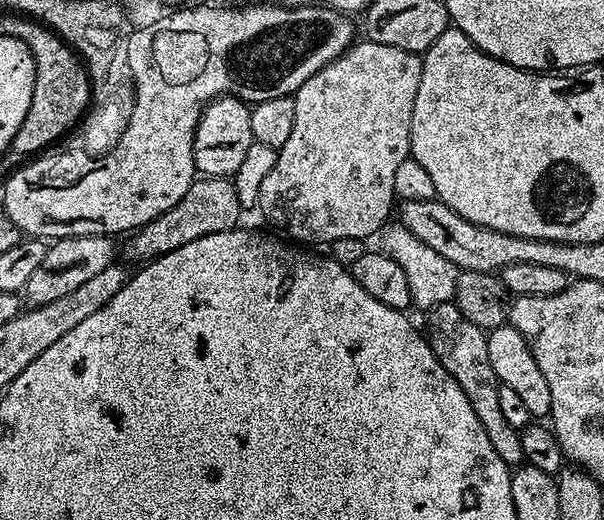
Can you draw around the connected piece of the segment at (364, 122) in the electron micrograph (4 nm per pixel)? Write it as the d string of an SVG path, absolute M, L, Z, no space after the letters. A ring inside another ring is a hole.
M367 41L353 42L348 50L342 52L334 61L330 61L330 65L318 69L318 73L314 73L314 77L310 77L296 90L294 129L290 132L286 145L282 145L277 150L277 161L274 162L274 167L262 183L258 211L261 211L278 230L285 231L289 235L289 237L287 236L289 240L297 239L297 241L292 241L300 245L312 245L308 243L330 245L338 237L358 237L367 240L368 235L374 234L375 231L383 232L385 230L384 222L391 215L393 218L394 204L397 202L394 193L394 177L398 165L402 165L402 161L410 158L410 117L414 113L414 97L418 97L418 81L422 81L422 58L417 52L394 49L394 45L378 45Z

